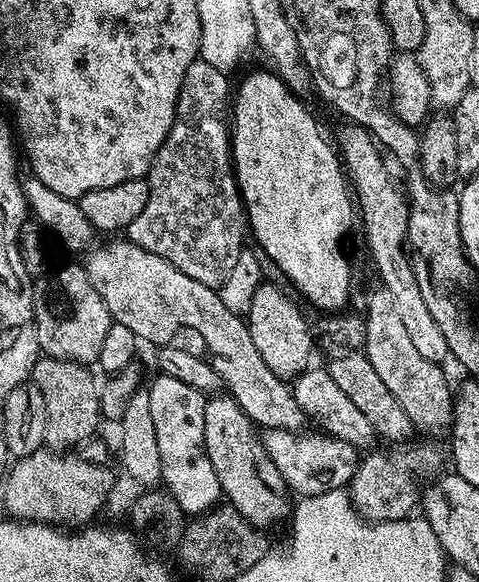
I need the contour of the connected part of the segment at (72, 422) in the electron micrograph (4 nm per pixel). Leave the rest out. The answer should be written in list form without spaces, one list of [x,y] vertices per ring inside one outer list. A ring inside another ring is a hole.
[[[40,357],[30,370],[29,378],[44,397],[44,444],[51,451],[69,451],[77,443],[99,434],[98,422],[103,422],[99,401],[99,384],[89,366],[67,359]]]

